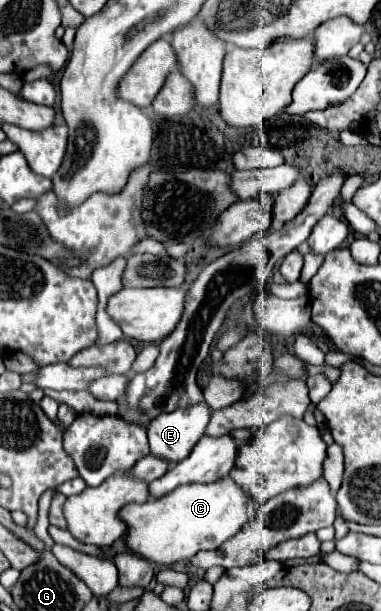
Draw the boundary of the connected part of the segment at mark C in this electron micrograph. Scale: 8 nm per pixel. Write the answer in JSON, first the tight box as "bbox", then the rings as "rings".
{"bbox":[120,476,254,566],"rings":[[[226,476],[208,484],[182,484],[170,494],[150,498],[144,504],[126,504],[120,518],[128,524],[128,546],[132,552],[150,562],[172,566],[178,560],[192,558],[200,550],[220,548],[228,538],[248,526],[254,514],[254,498]]]}

